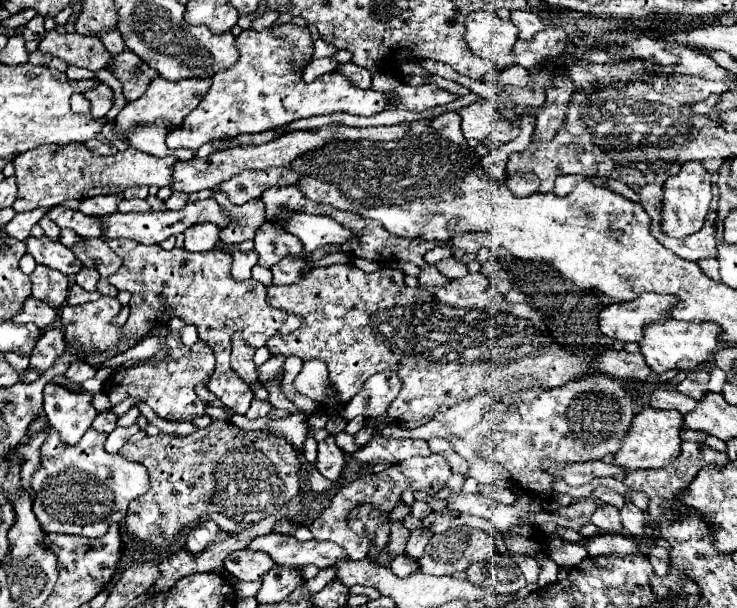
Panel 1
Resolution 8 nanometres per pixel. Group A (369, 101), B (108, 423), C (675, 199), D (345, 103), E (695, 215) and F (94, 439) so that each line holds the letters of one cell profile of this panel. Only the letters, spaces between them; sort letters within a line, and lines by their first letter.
A D
B
C E
F

